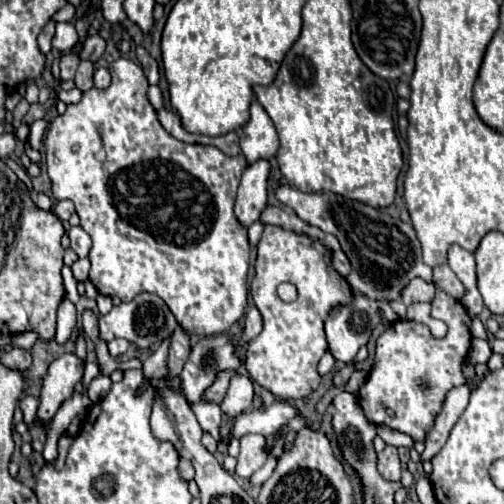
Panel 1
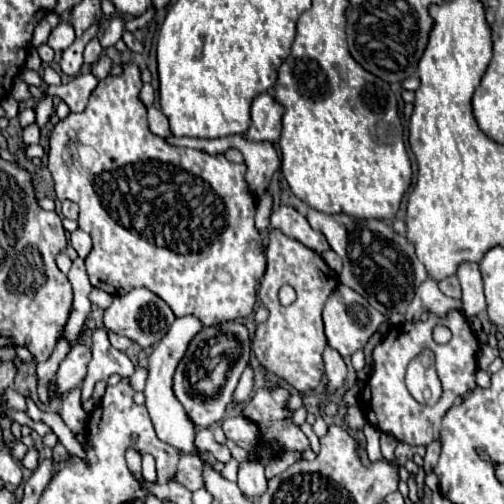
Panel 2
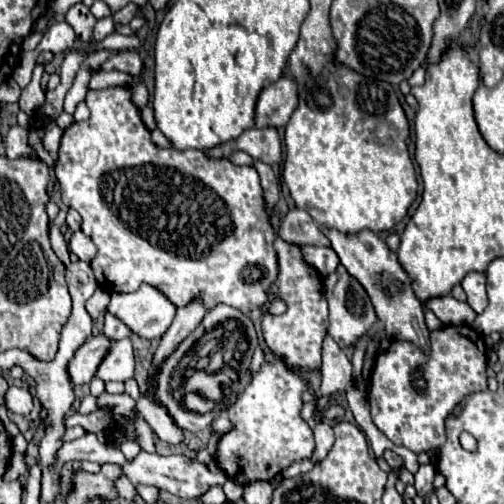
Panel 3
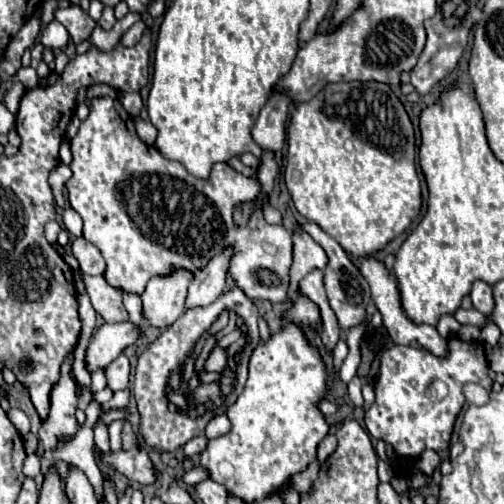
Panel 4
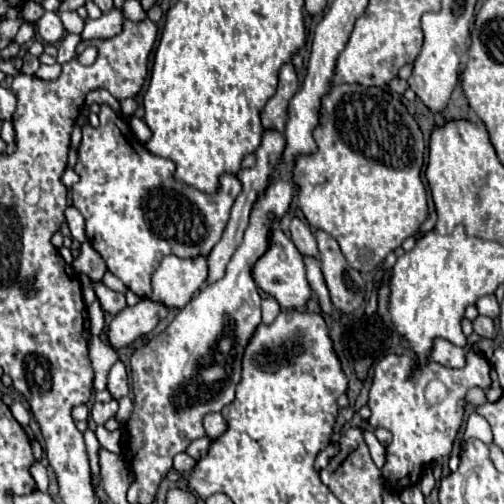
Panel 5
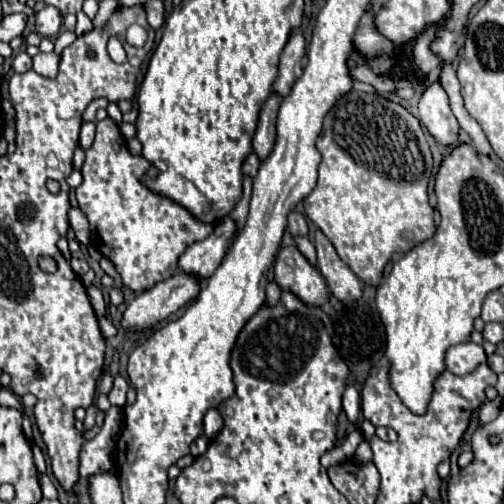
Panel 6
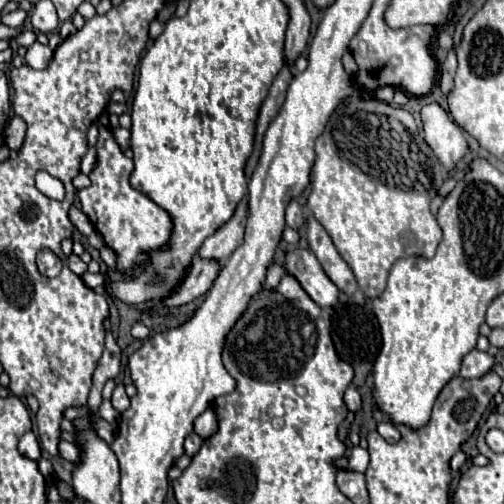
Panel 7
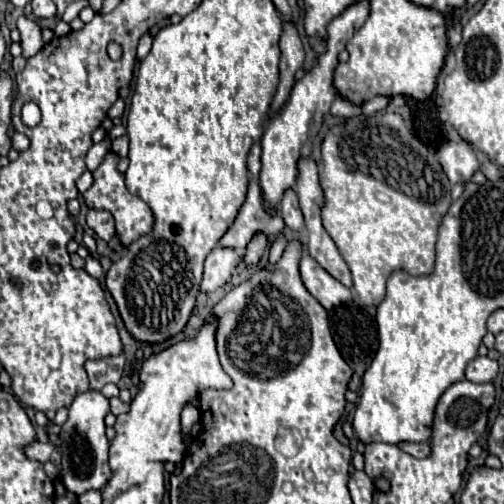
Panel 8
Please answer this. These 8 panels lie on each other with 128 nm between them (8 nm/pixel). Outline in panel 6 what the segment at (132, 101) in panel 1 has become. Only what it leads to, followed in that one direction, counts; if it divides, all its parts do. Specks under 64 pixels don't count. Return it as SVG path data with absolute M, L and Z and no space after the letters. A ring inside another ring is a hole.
M104 118L100 122L96 122L96 136L92 146L86 150L86 158L82 164L82 184L76 188L76 200L80 210L88 216L90 222L90 240L92 246L106 256L114 268L118 270L118 274L122 276L122 282L126 288L130 288L132 292L144 292L148 288L152 288L152 284L158 284L160 280L168 280L168 276L172 276L172 272L176 272L176 262L178 256L194 242L204 240L212 230L214 224L204 222L196 216L192 216L192 212L188 212L184 206L176 204L174 200L160 196L156 192L152 192L148 186L142 184L142 176L150 170L150 162L144 160L144 156L132 156L128 146L126 146L126 138L122 136L118 124L112 118ZM284 246L276 254L274 282L280 286L280 290L292 292L308 306L322 306L328 302L324 278L314 266L308 264L296 246Z

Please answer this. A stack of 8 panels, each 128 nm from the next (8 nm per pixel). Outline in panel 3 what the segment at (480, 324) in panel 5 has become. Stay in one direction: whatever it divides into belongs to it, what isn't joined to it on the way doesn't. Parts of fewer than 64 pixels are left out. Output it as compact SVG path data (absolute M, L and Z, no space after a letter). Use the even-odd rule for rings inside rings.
M440 296L440 300L428 300L428 304L424 306L430 308L442 324L454 324L454 326L468 324L470 326L472 320L476 318L476 312L466 302L460 302L452 296Z

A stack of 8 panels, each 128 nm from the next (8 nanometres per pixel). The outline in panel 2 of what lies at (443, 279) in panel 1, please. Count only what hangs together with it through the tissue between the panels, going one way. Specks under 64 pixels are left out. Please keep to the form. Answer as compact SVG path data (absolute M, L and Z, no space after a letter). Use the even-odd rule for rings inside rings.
M448 276L448 278L444 278L444 280L440 280L438 282L438 288L446 294L446 296L450 296L450 298L454 298L454 300L458 300L460 298L460 284L458 284L458 278L456 276Z

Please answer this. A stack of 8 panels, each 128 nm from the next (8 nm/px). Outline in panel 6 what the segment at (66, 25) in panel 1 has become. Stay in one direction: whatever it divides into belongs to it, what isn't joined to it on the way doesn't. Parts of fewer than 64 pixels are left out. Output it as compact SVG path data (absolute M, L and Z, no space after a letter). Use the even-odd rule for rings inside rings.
M46 6L36 14L36 32L44 38L56 38L62 28L62 14L56 12L56 8Z

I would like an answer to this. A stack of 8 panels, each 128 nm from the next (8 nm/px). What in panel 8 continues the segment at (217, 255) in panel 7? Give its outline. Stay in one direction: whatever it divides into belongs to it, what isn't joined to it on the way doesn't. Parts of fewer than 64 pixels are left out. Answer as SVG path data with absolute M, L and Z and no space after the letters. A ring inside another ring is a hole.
M252 178L248 186L246 202L242 204L234 224L228 228L228 232L220 238L220 246L232 248L236 252L244 252L246 244L250 242L254 232L264 232L268 236L278 236L284 230L284 222L278 214L270 216L262 206L262 192L258 186L258 180Z

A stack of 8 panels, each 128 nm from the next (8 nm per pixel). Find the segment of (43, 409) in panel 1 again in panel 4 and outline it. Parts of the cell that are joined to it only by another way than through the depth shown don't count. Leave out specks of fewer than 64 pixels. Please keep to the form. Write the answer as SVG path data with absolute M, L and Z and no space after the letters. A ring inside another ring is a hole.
M130 322L104 324L90 338L90 344L84 356L86 370L96 372L100 368L106 368L118 354L124 352L124 348L134 344L136 338L138 338L138 330Z

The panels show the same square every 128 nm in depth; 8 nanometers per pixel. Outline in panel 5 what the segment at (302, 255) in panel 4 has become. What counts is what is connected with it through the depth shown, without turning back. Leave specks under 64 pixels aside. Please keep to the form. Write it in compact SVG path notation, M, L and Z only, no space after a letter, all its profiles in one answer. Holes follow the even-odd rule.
M292 218L290 234L292 234L292 242L296 244L296 248L298 248L304 256L312 256L312 258L320 260L320 252L318 252L318 248L316 248L316 238L314 238L314 234L310 232L308 224L304 224L304 222L298 220L298 218Z

